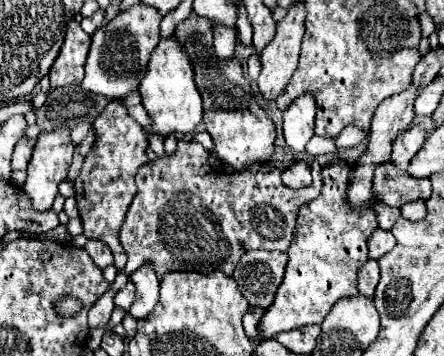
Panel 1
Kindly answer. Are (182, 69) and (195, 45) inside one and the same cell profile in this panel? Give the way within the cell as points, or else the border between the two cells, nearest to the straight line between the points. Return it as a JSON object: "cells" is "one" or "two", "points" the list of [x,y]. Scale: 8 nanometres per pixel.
{"cells":"two","points":[[175,34],[177,40],[185,47],[185,52],[189,54],[193,63],[196,87],[203,99],[203,121]]}

